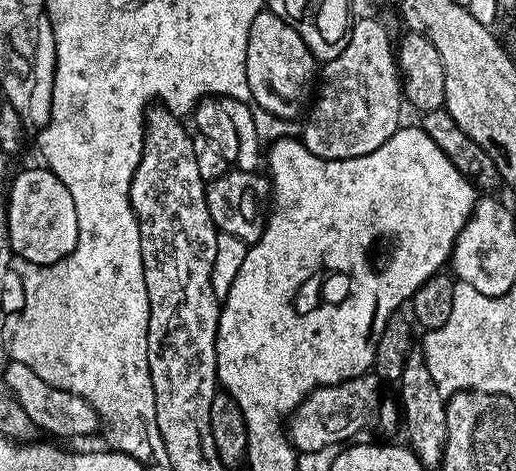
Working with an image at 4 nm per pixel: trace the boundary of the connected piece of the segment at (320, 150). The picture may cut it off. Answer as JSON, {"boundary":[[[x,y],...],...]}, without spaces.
{"boundary":[[[355,19],[344,50],[321,65],[320,83],[300,139],[312,155],[325,160],[360,158],[372,154],[376,146],[384,146],[384,142],[398,131],[402,106],[403,85],[396,63],[396,48],[393,43],[390,45],[385,26],[378,20]]]}

